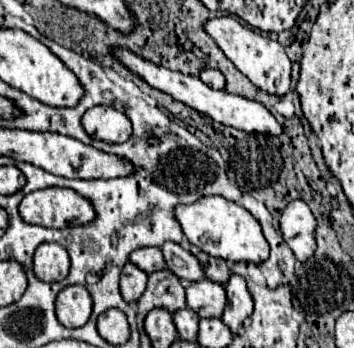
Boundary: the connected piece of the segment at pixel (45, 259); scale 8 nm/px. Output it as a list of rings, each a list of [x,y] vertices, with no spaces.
[[[41,243],[33,255],[33,273],[41,281],[63,281],[69,273],[69,253],[59,243]]]

